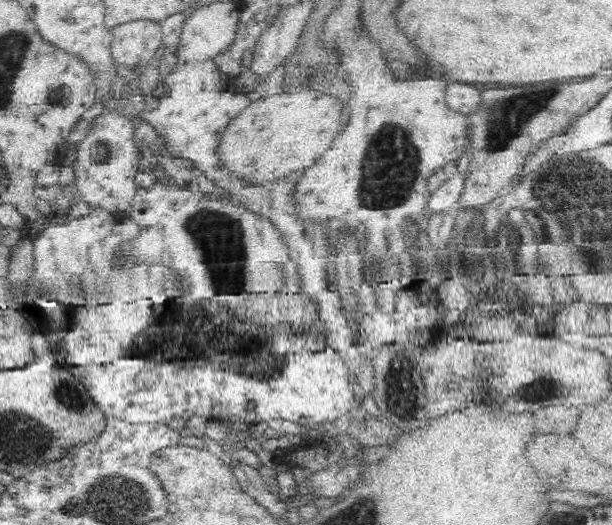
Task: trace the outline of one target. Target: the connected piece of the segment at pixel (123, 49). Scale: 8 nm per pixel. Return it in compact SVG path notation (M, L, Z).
M130 20L111 32L114 60L130 69L150 64L158 49L164 46L162 22L158 20Z

